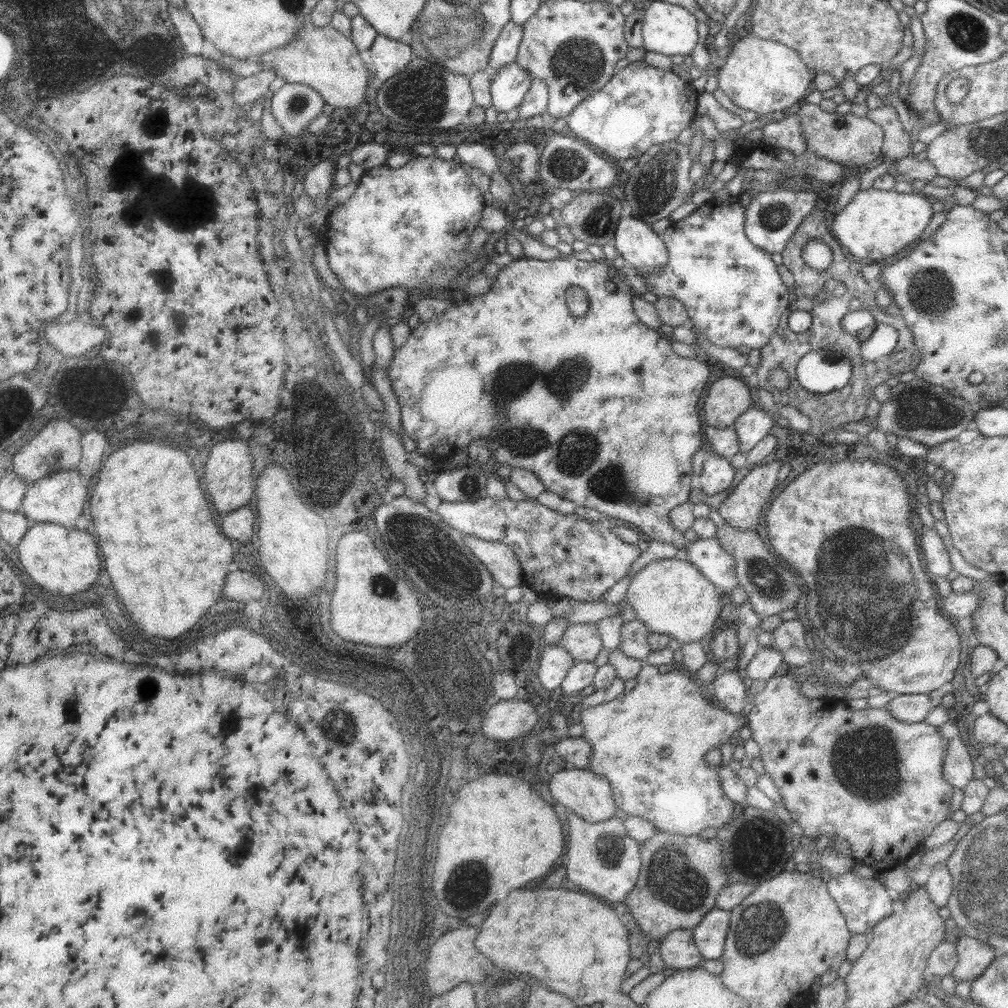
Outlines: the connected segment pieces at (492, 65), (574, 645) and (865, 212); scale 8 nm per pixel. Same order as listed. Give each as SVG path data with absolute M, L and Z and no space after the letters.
M508 22L494 41L490 53L488 70L498 71L500 67L514 63L517 57L518 47L523 38L522 26L514 22Z
M597 623L569 624L559 644L574 657L575 662L594 662L603 649Z
M894 189L860 190L844 208L837 210L830 231L850 254L860 260L893 260L920 240L934 212L933 200L924 194L898 193Z

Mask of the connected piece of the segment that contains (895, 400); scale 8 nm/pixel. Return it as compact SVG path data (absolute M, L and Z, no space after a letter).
M922 380L900 382L895 388L891 388L891 392L892 399L881 405L878 417L874 420L864 418L858 422L849 422L842 430L854 432L859 437L867 436L872 430L882 430L885 434L892 433L896 437L908 438L930 449L955 439L961 432L973 426L974 416L978 412L966 400Z

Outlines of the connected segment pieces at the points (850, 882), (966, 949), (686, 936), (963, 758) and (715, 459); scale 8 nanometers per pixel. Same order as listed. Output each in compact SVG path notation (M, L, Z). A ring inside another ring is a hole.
M848 872L834 876L827 883L829 896L837 904L837 908L845 919L846 927L850 935L869 934L876 924L879 924L884 918L891 916L898 904L895 904L886 889L879 880L862 878L858 874Z
M965 935L956 943L956 954L958 962L951 975L958 982L976 979L996 957L988 943Z
M678 929L666 934L656 949L660 952L668 972L698 967L703 960L694 944L691 929Z
M960 736L948 741L945 748L946 754L943 760L944 778L953 786L953 788L963 789L973 779L972 775L972 756Z
M718 454L710 455L704 462L699 476L702 492L713 495L726 490L734 482L736 471L731 461L718 456Z

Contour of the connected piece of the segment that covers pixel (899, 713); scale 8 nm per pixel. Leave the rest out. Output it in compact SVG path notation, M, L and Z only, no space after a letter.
M927 694L894 695L887 709L900 722L922 722L933 707L930 702Z

